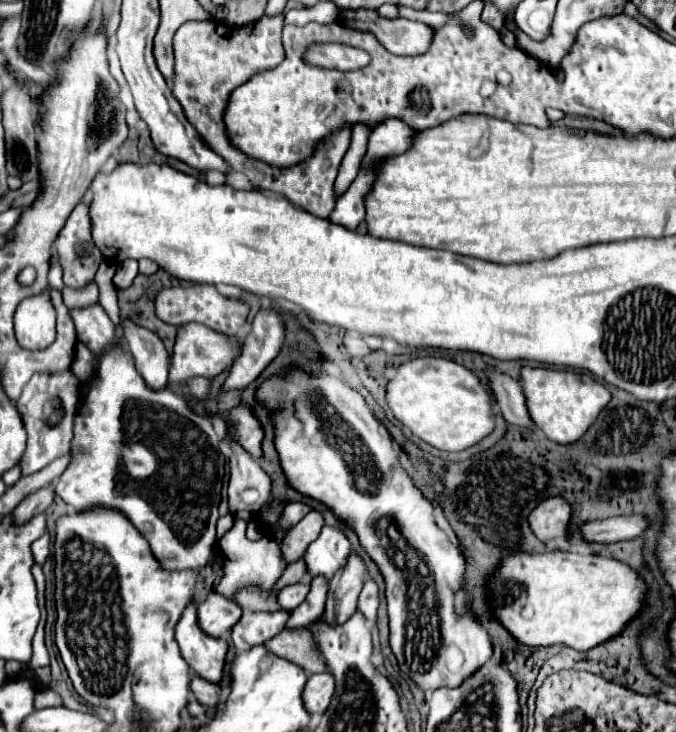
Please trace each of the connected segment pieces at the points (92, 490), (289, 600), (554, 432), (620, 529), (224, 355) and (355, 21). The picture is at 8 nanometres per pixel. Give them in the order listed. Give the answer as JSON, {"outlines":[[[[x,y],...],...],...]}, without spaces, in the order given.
{"outlines":[[[[94,304],[90,308],[84,310],[72,310],[72,320],[76,324],[78,330],[78,340],[82,344],[86,344],[86,348],[90,348],[90,352],[96,356],[98,364],[96,364],[96,374],[94,380],[84,382],[80,386],[80,394],[82,394],[82,402],[78,404],[78,412],[74,418],[74,438],[72,438],[72,458],[68,468],[64,470],[64,474],[60,476],[58,484],[56,484],[56,494],[76,512],[84,510],[84,508],[92,508],[92,506],[108,506],[108,508],[116,508],[122,510],[132,524],[138,528],[138,532],[148,540],[156,560],[160,562],[160,566],[164,566],[164,570],[200,570],[208,564],[210,560],[210,550],[212,544],[216,540],[216,520],[218,520],[218,504],[220,504],[220,490],[222,490],[222,474],[224,474],[224,462],[222,460],[222,452],[218,452],[220,440],[214,432],[214,426],[210,422],[210,418],[198,414],[192,410],[192,406],[188,406],[186,398],[182,398],[180,394],[174,394],[172,390],[152,390],[146,386],[144,378],[140,376],[140,372],[134,366],[134,358],[132,354],[128,354],[128,350],[120,348],[120,336],[116,332],[114,322],[108,318],[108,314],[104,312],[104,308],[100,304]]],[[[290,584],[290,586],[284,586],[280,592],[278,592],[278,602],[280,606],[284,606],[284,610],[294,610],[298,604],[304,602],[306,594],[308,594],[310,586],[308,584]]],[[[520,368],[520,384],[526,396],[526,408],[534,426],[552,442],[570,444],[580,438],[596,420],[596,414],[608,404],[610,392],[588,374],[552,368]]],[[[618,516],[608,520],[592,520],[580,526],[582,540],[588,544],[602,544],[608,546],[620,540],[632,540],[642,534],[646,528],[646,520],[642,516]]],[[[194,322],[184,324],[178,330],[176,346],[174,346],[174,352],[172,352],[170,376],[172,376],[174,382],[186,382],[188,378],[194,378],[194,376],[203,376],[204,378],[216,376],[234,362],[238,350],[240,350],[240,346],[238,346],[236,340],[232,340],[224,334],[218,334],[204,324],[194,324]]],[[[346,10],[342,22],[356,26],[358,30],[372,30],[384,48],[396,56],[418,56],[428,50],[428,40],[432,40],[430,26],[406,18],[388,20],[376,10]]]]}

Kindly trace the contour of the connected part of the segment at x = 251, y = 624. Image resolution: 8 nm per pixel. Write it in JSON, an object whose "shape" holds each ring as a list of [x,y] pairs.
{"shape":[[[264,612],[264,614],[244,614],[231,630],[231,642],[236,656],[248,651],[256,644],[264,644],[282,628],[286,628],[290,614],[288,612]]]}

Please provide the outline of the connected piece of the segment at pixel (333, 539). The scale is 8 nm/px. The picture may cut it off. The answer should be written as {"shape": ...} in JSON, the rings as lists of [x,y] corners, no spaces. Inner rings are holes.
{"shape":[[[324,526],[322,534],[308,546],[304,554],[304,560],[308,562],[308,578],[314,578],[318,574],[332,578],[332,574],[344,564],[348,550],[348,536],[336,526]]]}

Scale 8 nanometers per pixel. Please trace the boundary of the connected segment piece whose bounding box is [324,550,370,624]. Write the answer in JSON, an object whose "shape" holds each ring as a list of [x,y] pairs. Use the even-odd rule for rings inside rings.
{"shape":[[[352,550],[350,556],[346,558],[344,568],[340,568],[330,580],[324,618],[332,624],[346,622],[346,618],[356,610],[360,590],[368,578],[370,576],[364,558]]]}

